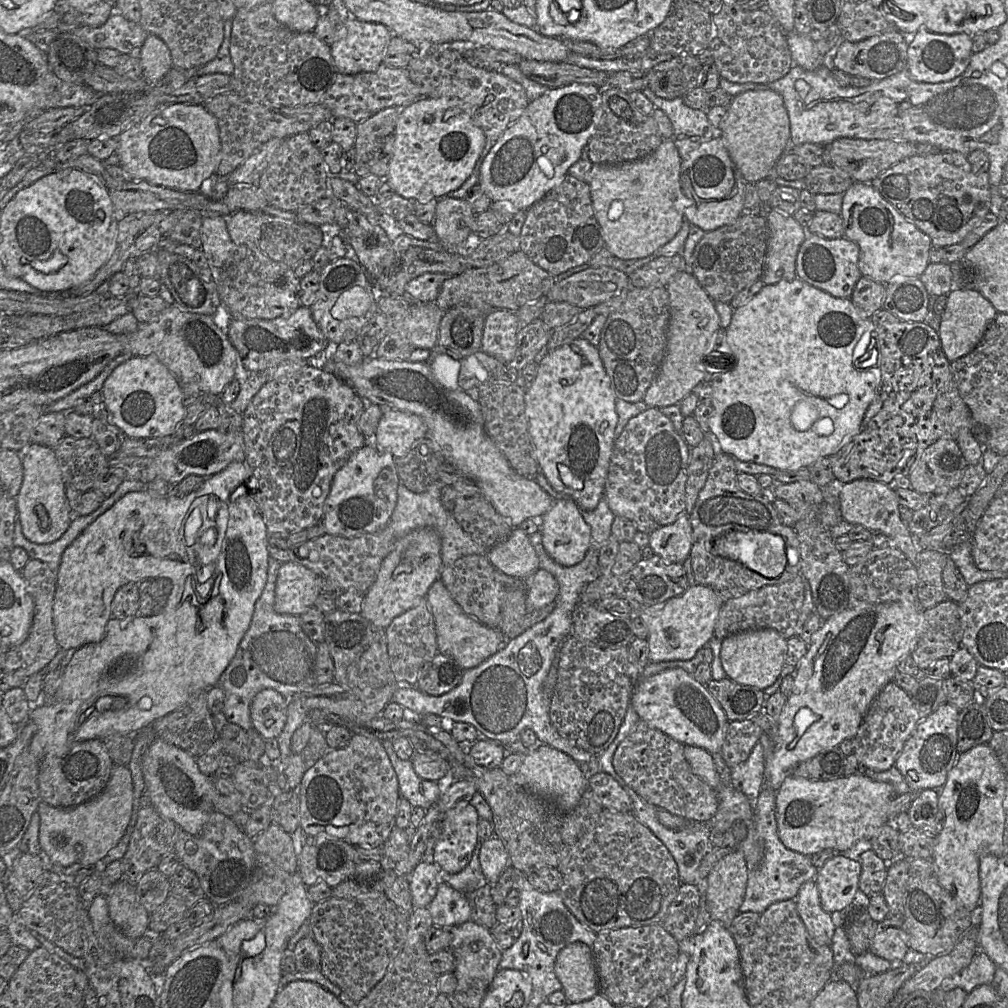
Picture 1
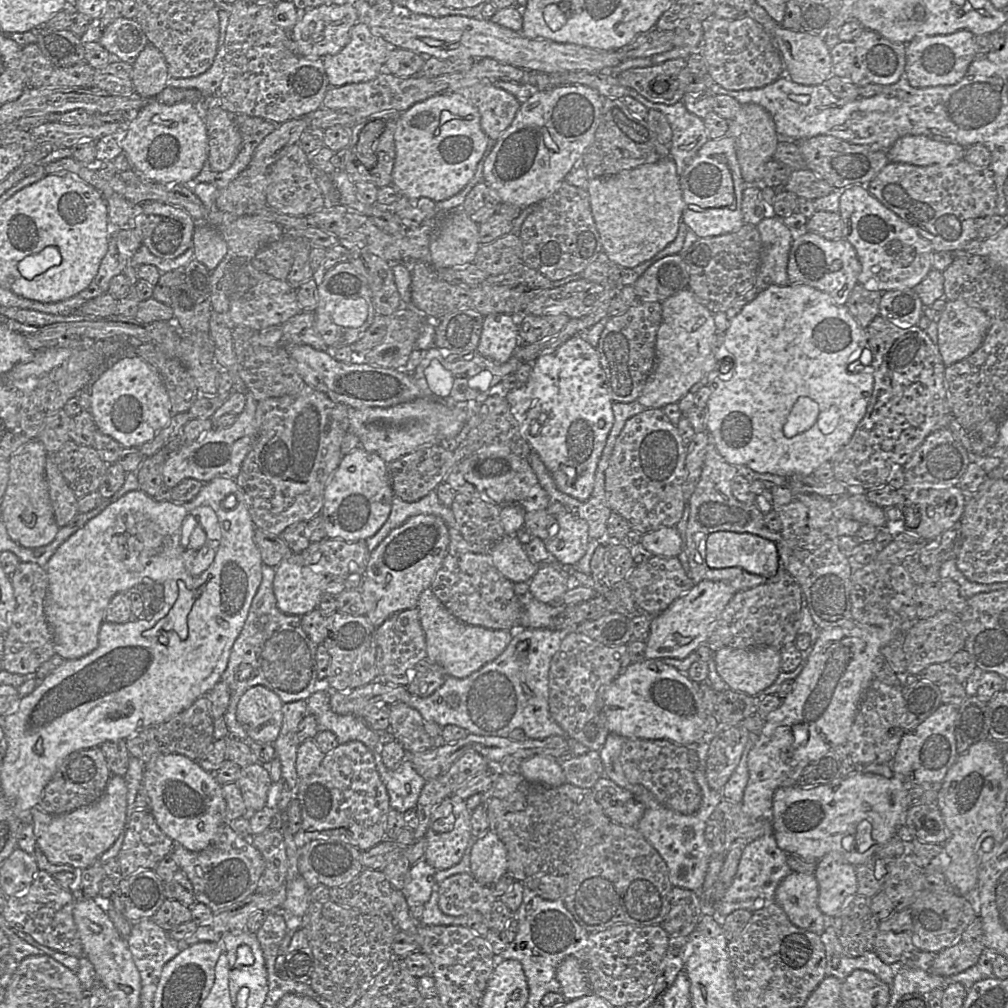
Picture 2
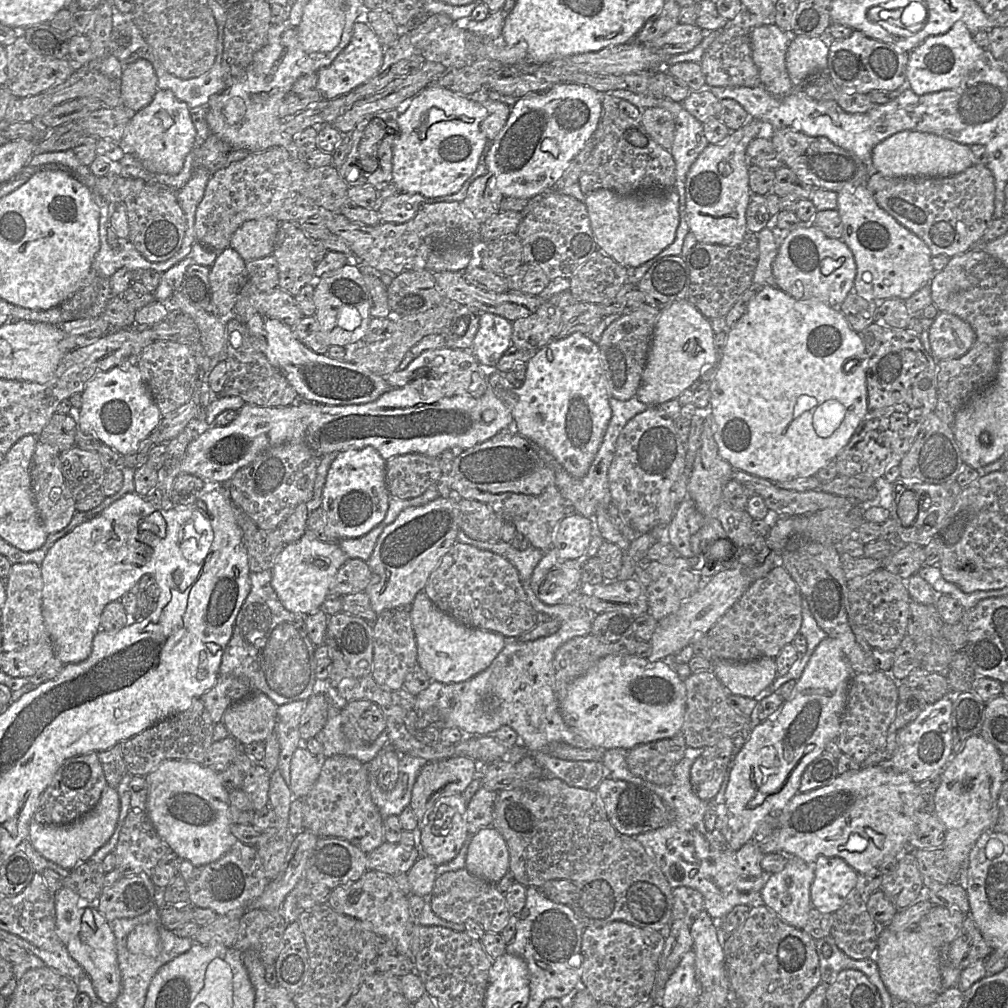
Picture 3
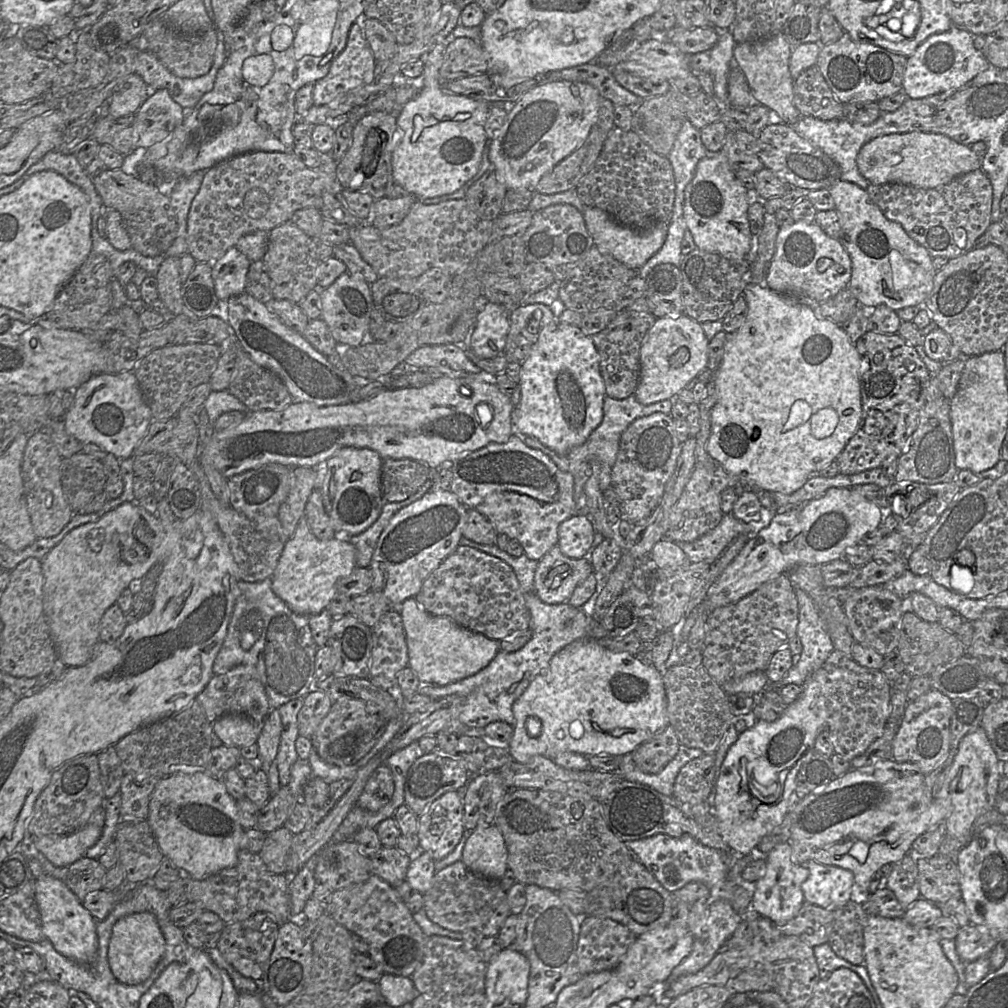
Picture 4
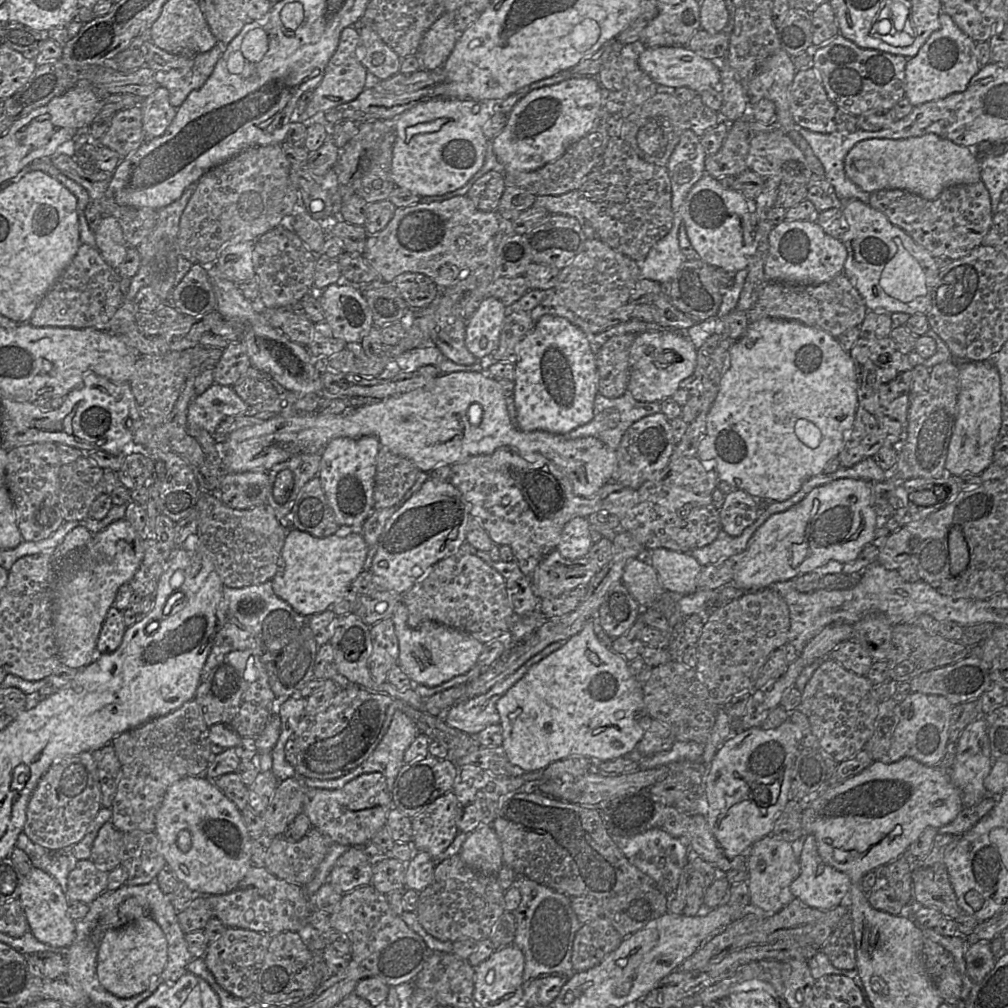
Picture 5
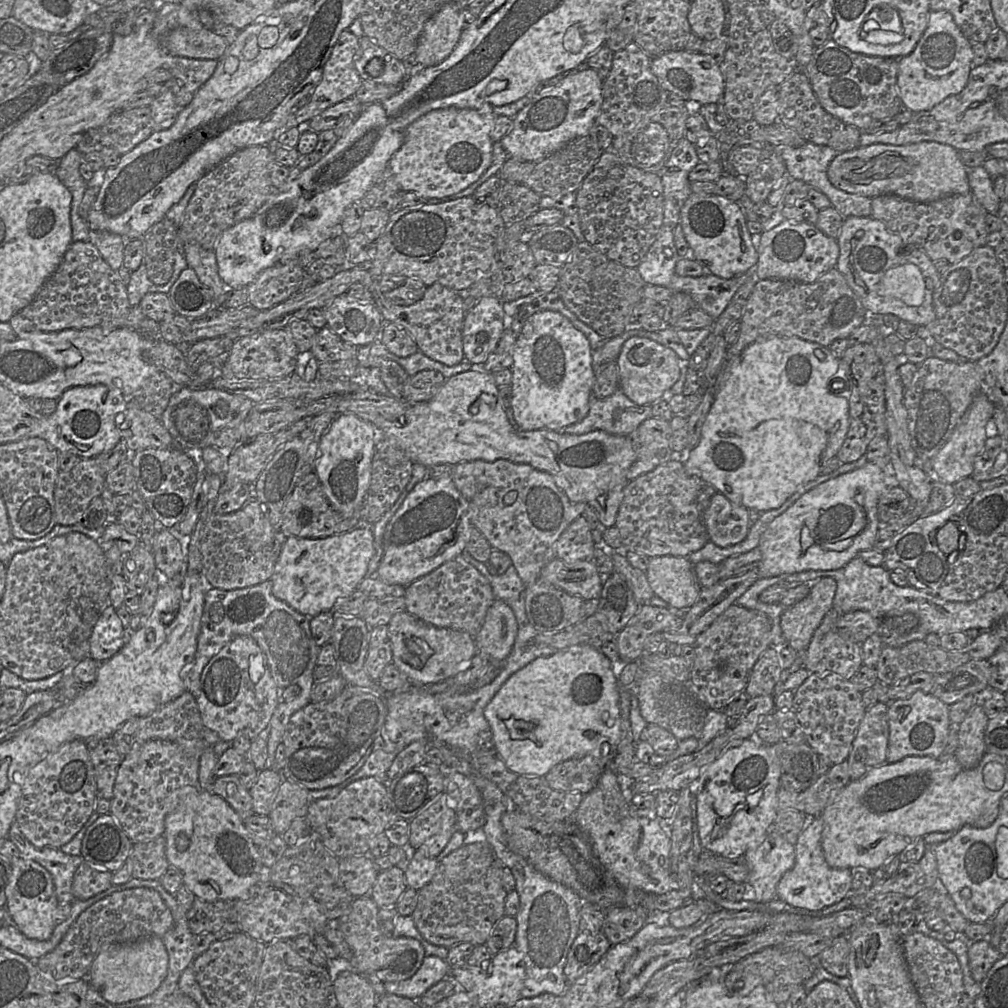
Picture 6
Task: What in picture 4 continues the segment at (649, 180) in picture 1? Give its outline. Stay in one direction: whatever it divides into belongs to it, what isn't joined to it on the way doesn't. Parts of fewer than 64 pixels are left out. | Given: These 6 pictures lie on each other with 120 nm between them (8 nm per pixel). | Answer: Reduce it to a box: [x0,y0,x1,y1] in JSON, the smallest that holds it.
[583,207,668,270]

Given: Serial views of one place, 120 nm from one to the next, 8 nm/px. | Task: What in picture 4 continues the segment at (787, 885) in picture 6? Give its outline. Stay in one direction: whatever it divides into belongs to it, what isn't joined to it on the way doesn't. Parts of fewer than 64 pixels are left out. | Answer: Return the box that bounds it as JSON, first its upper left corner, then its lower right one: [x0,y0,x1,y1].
[801,860,856,910]

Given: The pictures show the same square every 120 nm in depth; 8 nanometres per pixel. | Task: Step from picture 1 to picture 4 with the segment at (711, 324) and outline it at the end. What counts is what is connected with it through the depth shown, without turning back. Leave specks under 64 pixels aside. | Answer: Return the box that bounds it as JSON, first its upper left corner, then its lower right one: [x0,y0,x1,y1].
[634,314,709,405]

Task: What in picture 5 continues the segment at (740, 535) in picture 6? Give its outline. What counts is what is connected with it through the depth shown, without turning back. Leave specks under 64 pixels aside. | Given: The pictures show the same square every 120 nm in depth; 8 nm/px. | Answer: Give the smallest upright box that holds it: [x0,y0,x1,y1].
[719,490,759,537]

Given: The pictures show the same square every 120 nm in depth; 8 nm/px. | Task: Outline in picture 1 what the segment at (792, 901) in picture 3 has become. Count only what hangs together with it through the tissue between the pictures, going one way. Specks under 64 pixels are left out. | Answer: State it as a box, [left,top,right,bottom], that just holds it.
[794,880,836,946]

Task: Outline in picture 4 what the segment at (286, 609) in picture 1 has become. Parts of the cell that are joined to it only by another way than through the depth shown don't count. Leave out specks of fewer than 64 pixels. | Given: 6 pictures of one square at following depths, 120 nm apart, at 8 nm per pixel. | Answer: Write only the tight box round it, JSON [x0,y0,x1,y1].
[271,517,357,616]

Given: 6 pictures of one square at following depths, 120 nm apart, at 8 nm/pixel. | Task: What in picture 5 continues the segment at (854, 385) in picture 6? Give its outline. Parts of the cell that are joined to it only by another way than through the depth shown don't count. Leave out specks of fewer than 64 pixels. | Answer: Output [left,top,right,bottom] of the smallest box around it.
[837,336,912,468]

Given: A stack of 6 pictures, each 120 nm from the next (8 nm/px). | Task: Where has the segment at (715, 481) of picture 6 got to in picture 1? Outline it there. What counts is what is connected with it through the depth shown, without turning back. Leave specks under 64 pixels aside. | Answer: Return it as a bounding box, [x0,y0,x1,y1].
[709,278,880,471]

